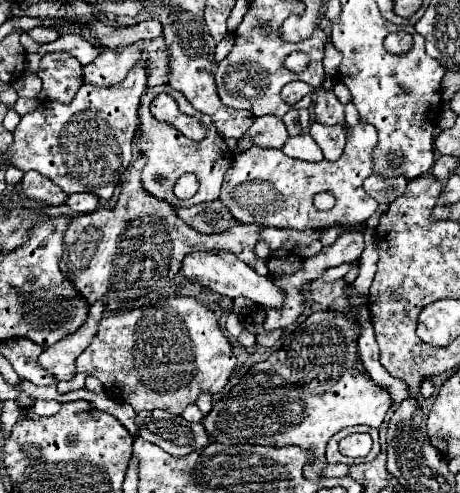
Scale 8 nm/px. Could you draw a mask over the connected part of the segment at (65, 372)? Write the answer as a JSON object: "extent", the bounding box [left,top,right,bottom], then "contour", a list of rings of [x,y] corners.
{"extent":[38,301,104,379],"contour":[[[98,301],[90,307],[90,313],[88,313],[88,319],[84,321],[84,325],[76,333],[66,335],[56,345],[44,349],[44,353],[38,357],[38,363],[44,369],[48,369],[50,373],[54,373],[56,379],[72,379],[74,361],[94,339],[102,315],[104,315],[104,301]]]}

